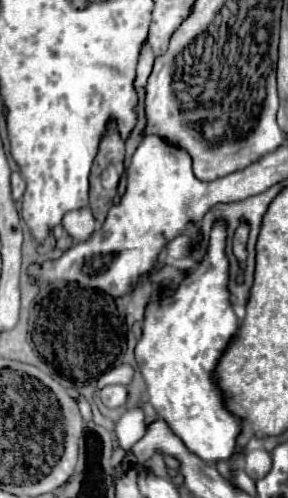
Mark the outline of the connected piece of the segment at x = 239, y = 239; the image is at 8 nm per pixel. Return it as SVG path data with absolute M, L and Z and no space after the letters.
M242 221L242 225L238 227L238 231L234 235L234 255L238 257L242 267L246 261L246 239L248 239L248 225Z

